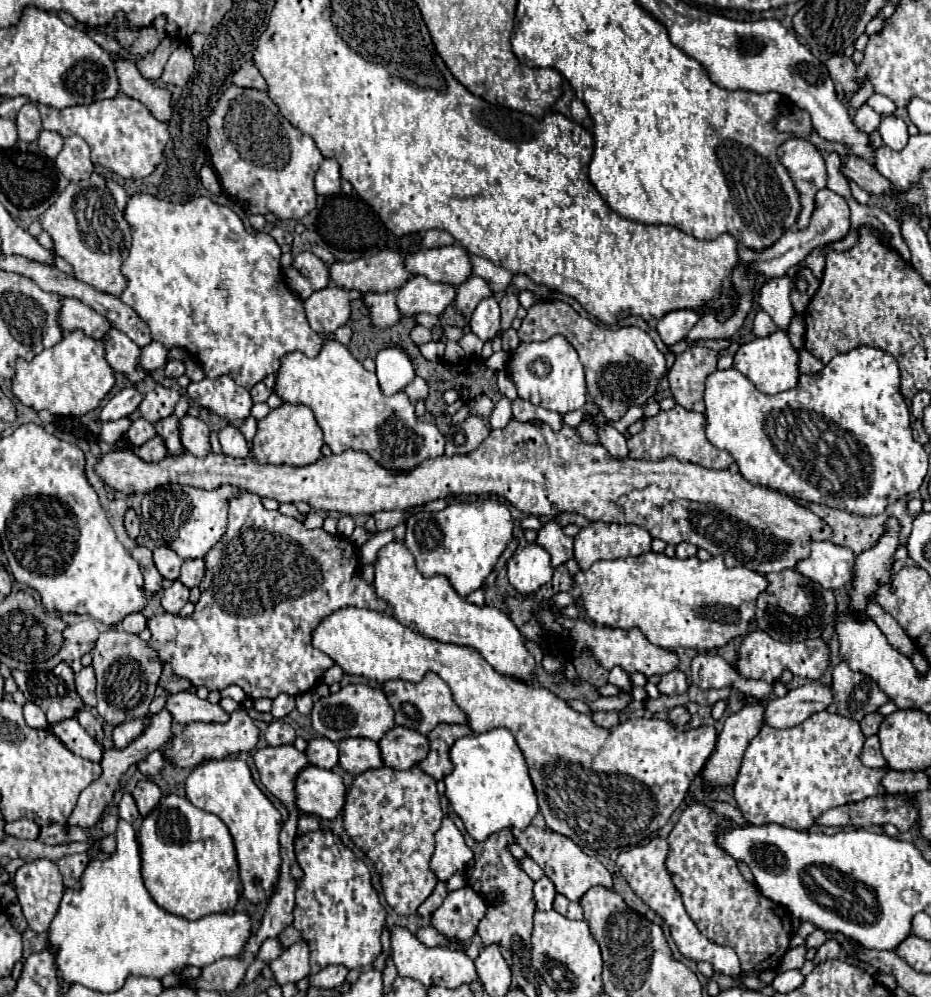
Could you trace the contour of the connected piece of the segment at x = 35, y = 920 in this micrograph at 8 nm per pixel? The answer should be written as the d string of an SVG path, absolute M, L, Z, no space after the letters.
M32 860L26 862L14 876L14 888L18 894L18 902L22 906L24 918L28 926L34 932L48 932L50 922L54 920L54 914L58 912L62 894L64 894L64 884L62 884L62 874L58 872L58 866L50 860Z

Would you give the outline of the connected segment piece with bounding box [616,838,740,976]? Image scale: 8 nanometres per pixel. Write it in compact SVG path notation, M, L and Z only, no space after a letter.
M654 838L646 846L638 846L638 848L632 848L628 852L622 852L616 858L616 864L618 864L622 876L626 878L626 882L630 884L630 888L636 892L636 896L668 924L670 934L672 934L682 956L696 960L696 962L706 960L714 966L714 972L728 974L728 976L740 976L740 960L738 960L736 952L726 948L726 946L718 946L718 944L710 942L706 936L702 936L698 932L696 924L690 920L688 912L682 906L682 898L680 898L676 886L672 884L670 874L666 872L666 864L664 864L666 854L668 854L668 842L664 838Z

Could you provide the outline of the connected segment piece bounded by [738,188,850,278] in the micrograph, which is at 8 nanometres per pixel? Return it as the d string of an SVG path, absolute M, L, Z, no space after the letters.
M822 188L814 198L814 210L812 210L808 228L798 230L798 232L784 232L784 236L778 242L774 242L770 248L764 248L764 250L752 250L752 248L746 248L740 244L738 256L740 256L742 264L750 264L752 270L758 270L764 276L772 276L772 278L784 276L792 266L798 266L814 248L844 238L848 228L850 228L850 208L848 208L846 200L838 194L834 194L832 190Z

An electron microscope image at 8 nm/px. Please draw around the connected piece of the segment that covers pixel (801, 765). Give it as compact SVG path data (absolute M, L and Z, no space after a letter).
M818 712L806 722L778 730L768 724L748 744L740 774L734 784L734 798L746 820L754 826L778 824L806 830L816 818L846 802L860 802L870 796L886 796L882 778L886 768L868 768L860 760L866 736L856 720Z

